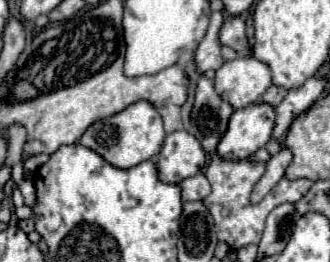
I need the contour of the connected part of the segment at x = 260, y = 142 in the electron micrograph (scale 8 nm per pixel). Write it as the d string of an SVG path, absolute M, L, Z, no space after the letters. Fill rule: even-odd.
M253 103L233 111L227 133L219 143L217 153L223 159L247 159L257 149L265 147L275 127L275 107L269 103Z

